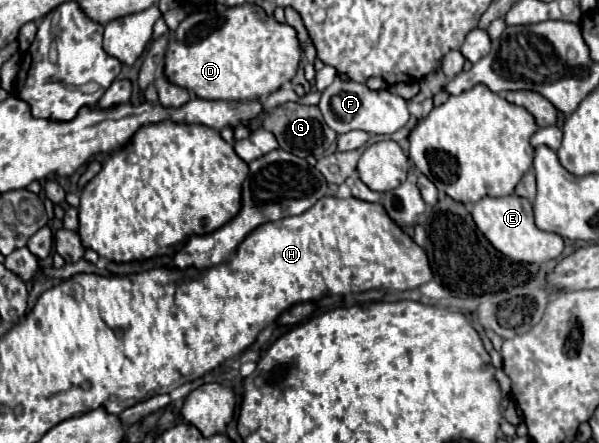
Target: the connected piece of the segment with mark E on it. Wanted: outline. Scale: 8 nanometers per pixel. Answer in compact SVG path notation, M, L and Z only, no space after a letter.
M509 195L509 197L483 197L473 205L473 221L481 229L481 233L489 239L489 243L501 251L503 255L511 257L513 261L523 261L523 263L543 263L549 259L557 259L563 251L563 237L555 233L547 233L537 229L533 223L533 207L527 199L519 195Z

